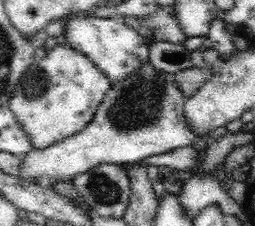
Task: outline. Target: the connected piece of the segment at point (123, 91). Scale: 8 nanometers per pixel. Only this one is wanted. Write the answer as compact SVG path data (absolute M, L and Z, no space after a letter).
M145 61L137 71L111 83L93 119L81 131L45 149L33 149L23 154L17 177L26 185L53 187L57 183L72 183L75 177L91 171L93 167L123 167L191 146L193 134L187 130L183 114L185 101L174 73L157 71L150 61Z

